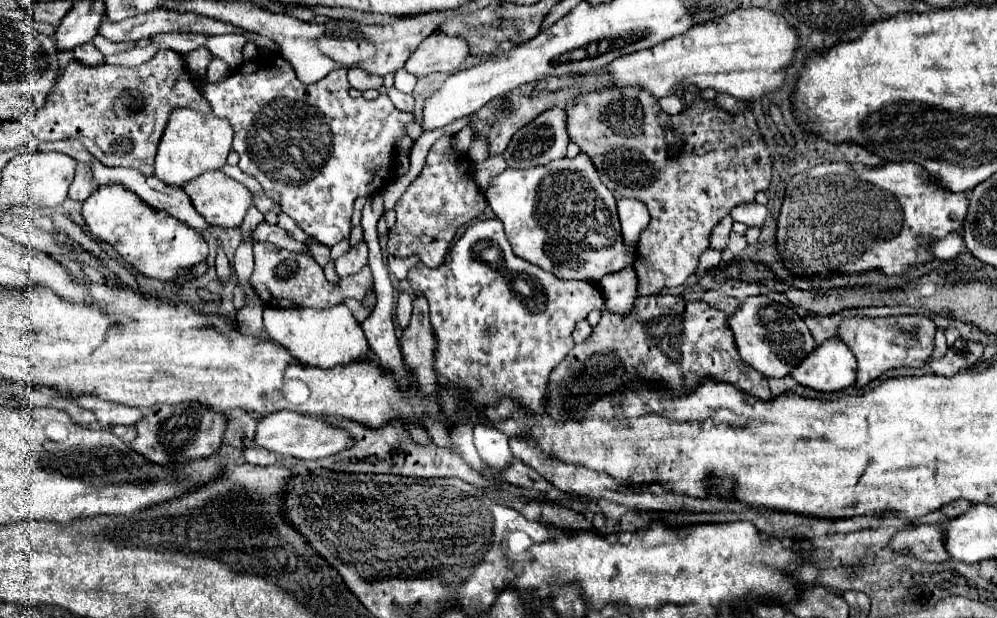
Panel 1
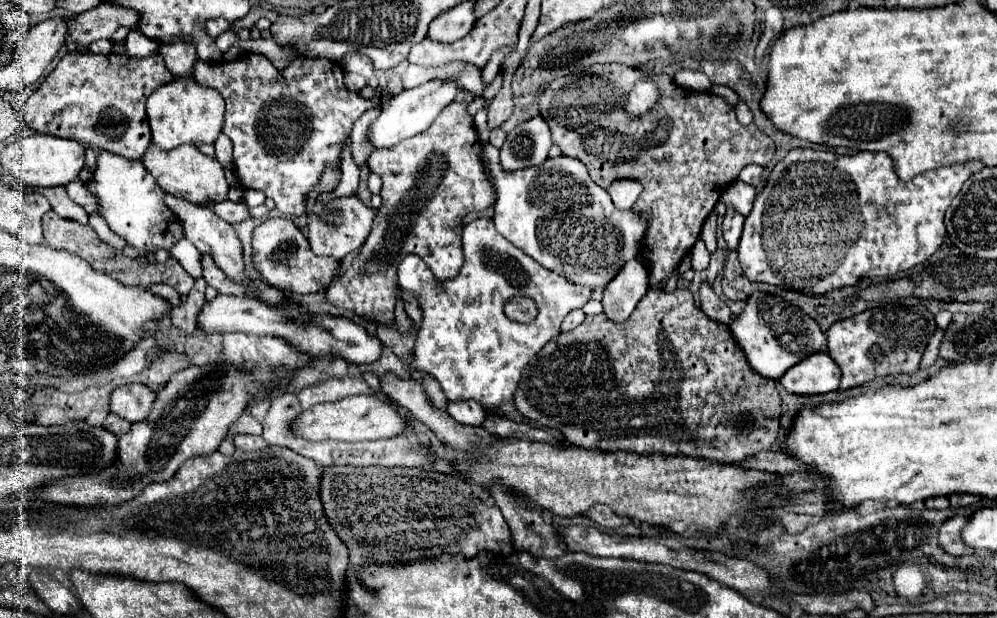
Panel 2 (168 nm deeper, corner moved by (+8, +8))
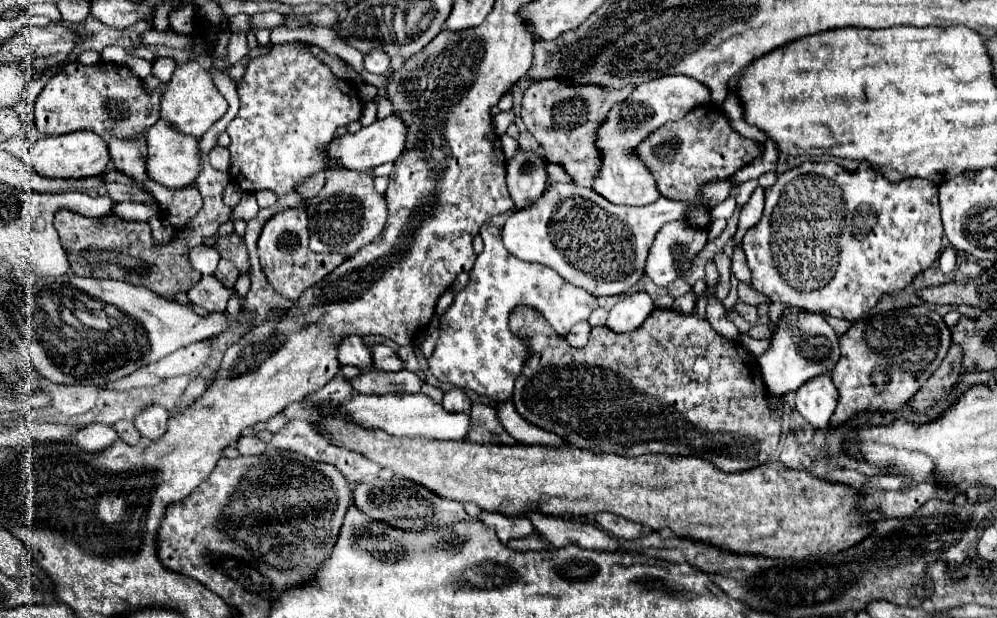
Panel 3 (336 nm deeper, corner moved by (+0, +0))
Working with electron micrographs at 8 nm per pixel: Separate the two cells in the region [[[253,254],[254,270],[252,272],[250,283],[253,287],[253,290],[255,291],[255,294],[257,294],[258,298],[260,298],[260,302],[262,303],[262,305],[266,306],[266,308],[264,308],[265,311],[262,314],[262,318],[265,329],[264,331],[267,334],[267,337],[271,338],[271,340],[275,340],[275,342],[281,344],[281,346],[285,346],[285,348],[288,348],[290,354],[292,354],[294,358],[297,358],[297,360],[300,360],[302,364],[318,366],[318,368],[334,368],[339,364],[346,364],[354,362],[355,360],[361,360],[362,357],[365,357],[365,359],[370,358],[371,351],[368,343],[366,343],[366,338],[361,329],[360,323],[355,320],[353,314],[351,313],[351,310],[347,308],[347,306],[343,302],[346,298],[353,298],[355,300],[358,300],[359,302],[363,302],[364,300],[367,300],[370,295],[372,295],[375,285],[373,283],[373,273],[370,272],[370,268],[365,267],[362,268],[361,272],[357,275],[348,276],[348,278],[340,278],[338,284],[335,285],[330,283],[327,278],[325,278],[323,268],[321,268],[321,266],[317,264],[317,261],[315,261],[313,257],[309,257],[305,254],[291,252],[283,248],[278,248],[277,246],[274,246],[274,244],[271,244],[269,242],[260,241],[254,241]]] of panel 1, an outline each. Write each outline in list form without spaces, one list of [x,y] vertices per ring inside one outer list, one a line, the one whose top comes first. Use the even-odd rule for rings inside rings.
[[[254,241],[253,254],[254,270],[250,283],[262,305],[267,308],[327,310],[334,308],[346,298],[363,302],[374,292],[373,273],[368,267],[362,268],[357,275],[340,278],[338,284],[335,285],[325,278],[323,268],[313,257],[260,241]]]
[[[342,301],[334,308],[327,310],[314,310],[314,309],[293,309],[288,310],[281,308],[264,308],[265,311],[262,314],[264,331],[266,336],[275,340],[275,342],[285,346],[289,349],[290,354],[300,360],[302,364],[309,364],[311,366],[318,366],[318,368],[334,368],[339,364],[346,364],[354,362],[355,360],[361,360],[370,358],[370,348],[366,343],[366,338],[361,329],[360,323],[355,320],[351,310]]]

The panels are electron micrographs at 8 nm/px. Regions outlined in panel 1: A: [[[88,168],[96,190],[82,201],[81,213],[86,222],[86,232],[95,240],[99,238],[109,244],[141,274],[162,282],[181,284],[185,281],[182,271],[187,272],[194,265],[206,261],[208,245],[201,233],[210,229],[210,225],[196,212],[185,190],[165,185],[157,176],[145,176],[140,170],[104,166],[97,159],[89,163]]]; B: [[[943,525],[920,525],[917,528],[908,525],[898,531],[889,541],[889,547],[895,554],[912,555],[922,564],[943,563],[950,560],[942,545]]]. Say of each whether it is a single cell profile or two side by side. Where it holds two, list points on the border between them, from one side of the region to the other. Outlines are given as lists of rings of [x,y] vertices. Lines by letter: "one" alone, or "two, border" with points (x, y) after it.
A: two, border (96, 188), (105, 184), (119, 184), (146, 204), (166, 211), (200, 233)
B: one

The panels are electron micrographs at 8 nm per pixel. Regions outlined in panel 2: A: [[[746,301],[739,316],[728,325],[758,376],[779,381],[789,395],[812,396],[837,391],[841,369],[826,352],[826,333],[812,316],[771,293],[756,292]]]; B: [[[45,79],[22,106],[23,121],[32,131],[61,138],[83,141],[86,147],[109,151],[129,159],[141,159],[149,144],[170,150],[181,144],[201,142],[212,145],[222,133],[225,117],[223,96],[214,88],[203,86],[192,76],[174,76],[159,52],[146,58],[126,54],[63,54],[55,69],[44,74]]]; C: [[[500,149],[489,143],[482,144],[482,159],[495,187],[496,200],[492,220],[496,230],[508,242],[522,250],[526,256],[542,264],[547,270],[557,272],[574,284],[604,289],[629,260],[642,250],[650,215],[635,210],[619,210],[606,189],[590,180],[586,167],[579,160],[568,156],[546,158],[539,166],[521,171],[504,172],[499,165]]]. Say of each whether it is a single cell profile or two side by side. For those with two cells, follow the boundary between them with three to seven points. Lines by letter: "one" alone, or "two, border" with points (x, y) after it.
A: two, border (825, 351), (822, 350), (809, 355), (801, 362), (791, 366), (777, 380)
B: two, border (174, 77), (167, 83), (157, 87), (145, 102), (145, 114), (152, 142)
C: one

